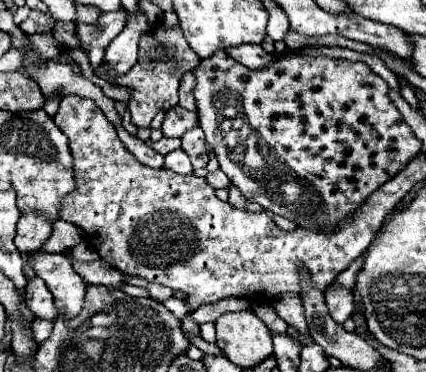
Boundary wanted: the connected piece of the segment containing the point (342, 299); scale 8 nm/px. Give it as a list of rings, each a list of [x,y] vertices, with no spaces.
[[[332,281],[326,289],[324,289],[324,297],[330,309],[332,319],[336,319],[336,323],[344,323],[352,311],[354,311],[354,297],[352,297],[352,289],[344,289],[338,287],[336,281]]]

